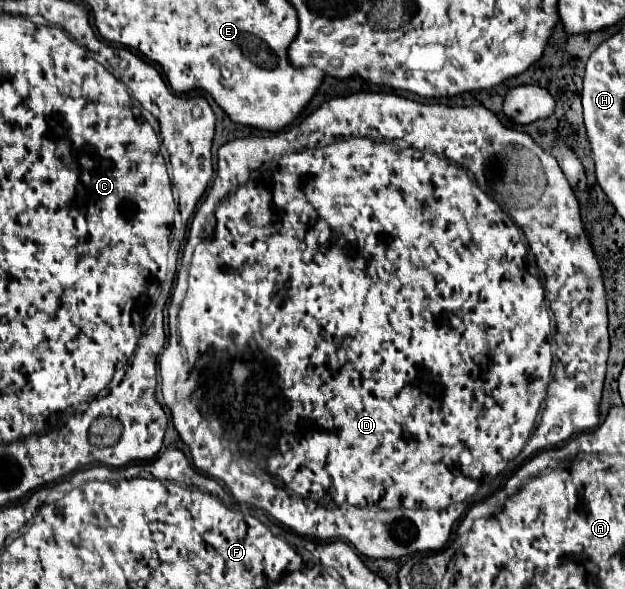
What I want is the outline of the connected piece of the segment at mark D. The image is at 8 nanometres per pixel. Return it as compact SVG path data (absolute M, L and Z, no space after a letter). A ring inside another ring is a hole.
M359 92L359 94L353 94L353 96L347 96L347 98L333 98L333 100L329 100L329 102L325 102L325 104L321 104L321 106L319 106L319 108L317 108L317 110L315 110L315 112L311 112L311 114L309 114L309 116L307 116L307 118L303 118L303 122L301 122L301 124L299 124L299 126L291 126L291 128L289 128L289 130L285 130L285 132L279 132L279 134L271 134L271 136L251 136L251 138L237 138L237 140L233 140L233 142L227 142L227 144L223 144L223 146L221 146L221 148L219 148L219 152L217 152L217 174L215 174L215 180L213 180L213 186L211 186L211 190L209 190L209 192L207 192L207 198L205 198L205 202L203 202L203 204L201 204L201 206L199 206L199 210L197 210L197 214L195 214L195 218L193 218L193 222L191 222L191 230L189 230L189 237L188 237L188 238L187 238L187 243L186 243L186 244L185 244L185 248L184 248L184 249L183 249L183 252L182 252L182 257L181 257L181 265L179 265L179 266L178 266L178 270L177 270L177 281L176 281L176 282L175 282L175 285L174 285L174 288L173 288L173 291L172 291L172 293L171 293L171 297L170 297L170 303L169 303L169 346L167 346L167 348L165 348L165 352L163 352L163 354L161 354L161 362L159 362L159 372L161 372L161 394L163 394L163 402L165 402L165 406L167 406L167 408L169 408L169 410L171 410L171 418L173 418L173 424L175 424L175 428L177 428L177 432L179 432L179 436L181 436L181 440L183 440L183 442L185 442L185 444L187 444L187 446L189 446L189 450L191 450L191 456L193 456L193 464L195 464L195 466L197 466L197 468L199 468L199 470L203 470L203 472L207 472L207 474L209 474L209 476L213 476L213 478L217 478L217 480L221 480L221 482L223 482L223 484L225 484L225 486L227 486L227 488L229 488L229 490L231 490L231 494L233 494L233 496L235 496L235 500L239 500L239 502L245 502L245 503L247 503L247 504L249 504L249 505L251 505L251 506L257 506L257 508L260 508L260 509L262 509L262 510L264 510L264 511L265 511L265 512L268 512L268 514L269 514L269 515L270 515L270 516L271 516L271 517L273 517L273 518L274 518L274 519L275 519L275 520L277 520L277 522L279 522L279 523L280 523L280 524L282 524L282 525L283 525L283 526L285 526L285 527L287 527L287 528L289 528L289 529L291 529L291 530L295 530L295 532L297 532L297 534L301 534L301 536L307 536L307 538L315 538L315 540L317 540L317 538L319 538L319 540L343 540L343 542L349 542L349 544L351 544L351 546L353 546L353 548L357 548L357 552L361 552L361 554L363 554L363 556L369 556L369 558L395 558L395 560L397 560L397 558L403 558L403 556L407 556L407 554L413 554L413 552L435 552L435 550L441 550L441 548L443 548L443 546L445 546L445 544L447 544L447 540L449 540L449 536L451 536L451 528L453 528L453 526L455 526L455 522L457 522L457 520L459 520L459 518L461 518L461 516L463 516L463 512L465 512L465 510L463 510L463 504L455 504L455 508L447 508L447 506L449 506L449 504L451 504L451 502L469 502L469 500L473 500L473 502L477 502L477 500L483 500L483 498L485 498L485 496L489 496L489 494L491 494L491 492L493 492L493 490L495 490L495 486L493 486L493 482L495 482L495 480L493 480L493 478L497 478L497 476L499 476L499 474L501 474L501 472L503 472L503 470L505 470L505 468L507 468L507 462L509 462L509 460L513 460L513 458L515 458L515 456L517 456L517 454L519 454L519 452L521 452L521 450L523 450L523 444L525 444L525 442L527 442L527 436L529 436L529 434L531 434L531 430L533 430L533 426L535 426L535 416L537 416L537 414L539 414L539 424L537 424L537 426L535 426L535 429L534 429L534 431L533 431L533 432L532 432L532 434L531 434L531 438L529 438L529 442L527 442L527 444L526 444L526 446L525 446L525 447L524 447L524 450L523 450L523 451L522 451L522 453L521 453L521 454L520 454L520 455L519 455L519 456L518 456L518 457L517 457L517 459L516 459L516 461L520 461L520 462L522 462L522 461L524 461L524 460L525 460L525 459L528 459L528 458L530 458L530 457L531 457L531 456L533 456L533 454L535 454L535 452L539 452L539 451L542 451L542 450L545 450L545 448L553 448L553 446L555 446L555 444L561 444L561 442L565 442L565 440L569 440L569 438L571 438L571 436L573 436L573 434L579 434L579 432L585 432L585 430L591 430L591 428L595 428L595 426L597 426L597 424L599 424L599 402L601 402L601 390L603 390L603 380L605 380L605 366L607 366L607 354L609 354L609 332L607 332L607 306L605 306L605 288L603 288L603 278L601 278L601 268L599 268L599 262L597 262L597 256L595 256L595 252L593 252L593 248L591 248L591 244L589 244L589 238L587 238L587 234L585 234L585 230L583 230L583 224L581 224L581 216L579 216L579 204L577 204L577 198L575 198L575 194L573 194L573 190L571 190L571 186L569 186L569 182L567 182L567 180L565 180L565 176L563 176L563 172L561 172L561 168L559 168L559 164L557 164L557 160L555 160L555 158L553 158L553 156L551 156L551 154L547 154L547 152L545 152L545 150L541 150L541 148L539 148L539 146L537 146L537 144L535 144L535 142L533 142L533 138L531 138L531 136L529 136L529 134L525 134L525 132L519 132L519 130L513 130L513 128L505 128L505 126L503 126L503 124L501 124L501 122L499 122L499 118L497 118L497 116L495 116L495 114L493 114L493 112L491 112L491 110L487 110L487 108L483 108L483 106L445 106L445 104L421 104L421 102L415 102L415 100L409 100L409 98L403 98L403 96L397 96L397 94L373 94L373 92ZM461 166L463 166L463 168L467 168L467 170L469 170L469 172L471 172L471 174L473 174L473 176L475 176L475 180L477 180L477 182L475 182L475 180L471 180L471 178L469 178L469 176L467 176L467 172L465 172L465 170L463 170L463 168L461 168ZM209 214L215 214L215 220L212 220L212 221L211 221L211 224L209 224L209 226L207 226L207 222L205 222L205 220L207 220L207 216L209 216ZM539 270L541 270L541 272L543 272L543 276L545 276L545 288L547 288L547 296L549 296L549 308L551 308L551 312L553 312L553 316L555 316L555 328L557 328L557 332L555 332L555 342L557 342L557 352L555 352L555 358L557 358L557 362L555 362L555 376L553 376L553 380L551 380L551 346L549 346L549 338L551 338L551 320L549 320L549 308L547 308L547 300L545 300L545 288L543 288L543 284L541 284L541 272L539 272ZM275 392L279 392L279 420L275 420ZM295 416L297 416L297 418L299 418L299 420L303 420L303 438L301 438L301 440L299 440L299 442L291 442L291 444L287 444L287 446L285 446L285 448L283 448L283 446L281 446L281 444L279 444L279 442L281 442L281 438L283 438L283 434L279 434L279 440L277 440L277 442L275 442L275 444L273 444L273 446L271 446L271 438L273 438L273 436L275 436L275 434L273 434L273 432L275 432L275 428L281 428L281 430L283 430L283 428L287 428L287 430L289 430L289 428L293 428L293 426L295 426L295 422L293 422L293 420L295 420Z

